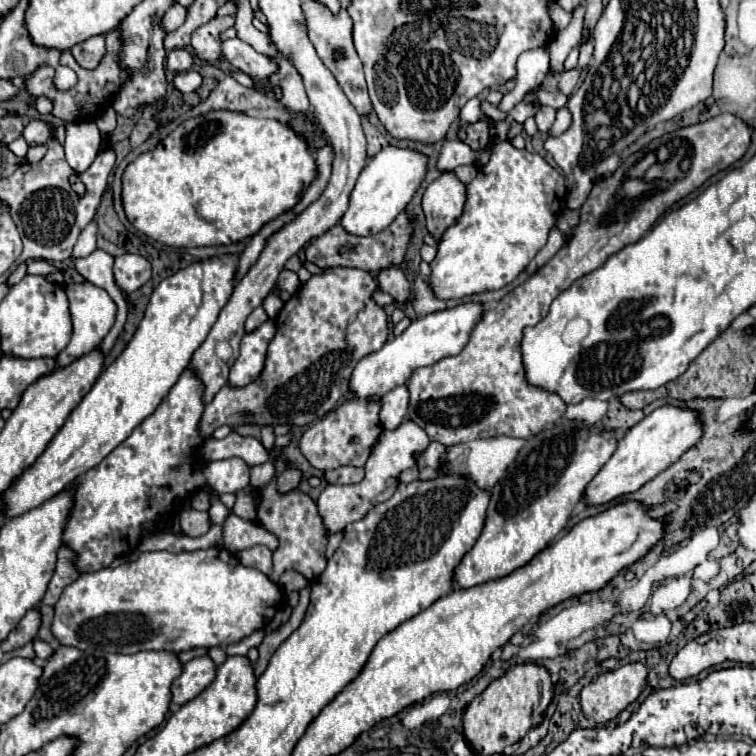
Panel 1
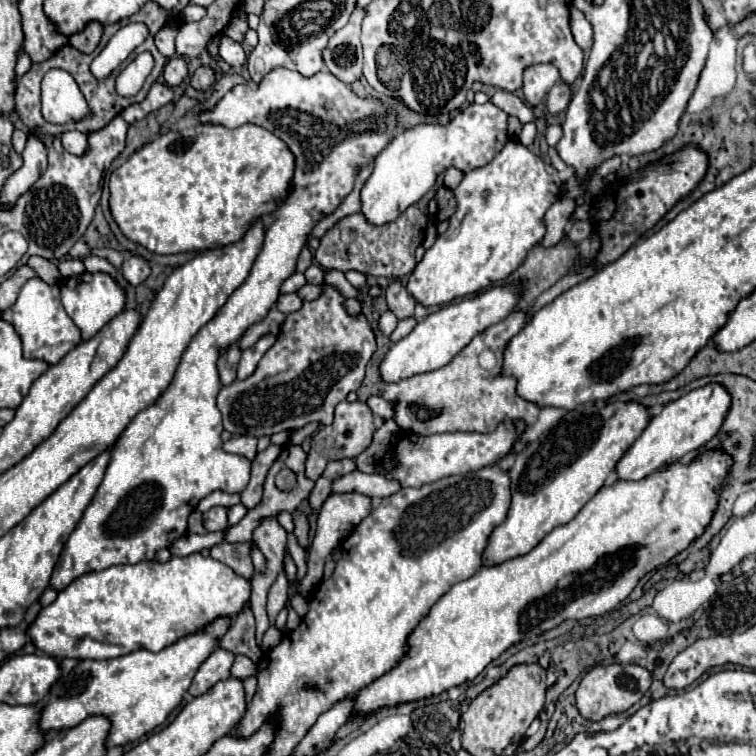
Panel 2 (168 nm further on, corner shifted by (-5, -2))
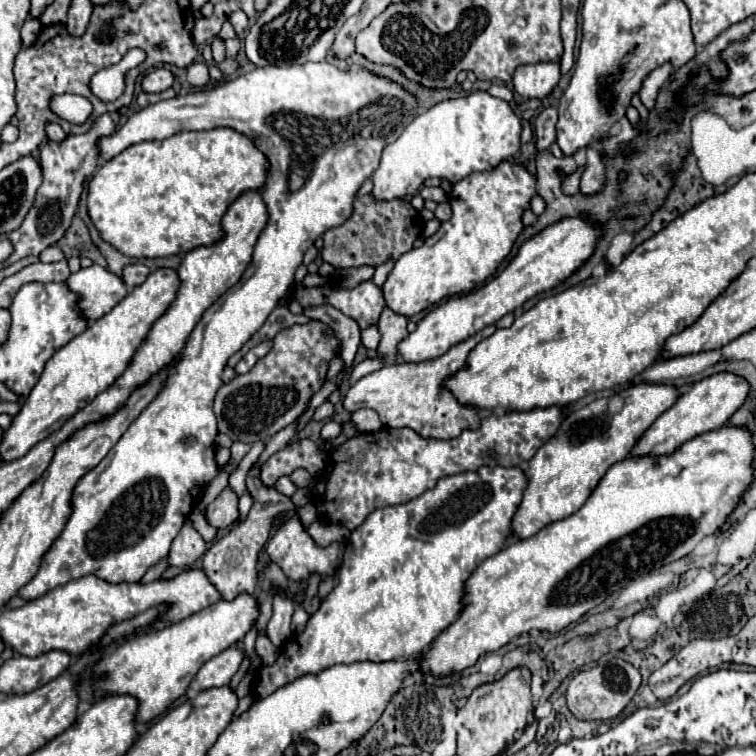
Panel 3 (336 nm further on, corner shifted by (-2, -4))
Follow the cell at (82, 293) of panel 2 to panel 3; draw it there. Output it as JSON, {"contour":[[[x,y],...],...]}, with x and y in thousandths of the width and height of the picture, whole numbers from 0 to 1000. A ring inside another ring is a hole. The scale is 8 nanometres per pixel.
{"contour":[[[131,349],[94,362],[89,368],[89,378],[107,392],[104,410],[115,423],[134,421],[168,392],[163,370]]]}

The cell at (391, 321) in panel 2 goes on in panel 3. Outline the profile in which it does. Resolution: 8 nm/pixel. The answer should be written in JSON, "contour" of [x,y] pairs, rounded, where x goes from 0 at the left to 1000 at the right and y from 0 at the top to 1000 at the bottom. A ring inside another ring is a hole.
{"contour":[[[491,431],[485,437],[478,439],[478,455],[488,463],[496,463],[499,455],[501,455],[501,439],[499,439],[499,431]]]}

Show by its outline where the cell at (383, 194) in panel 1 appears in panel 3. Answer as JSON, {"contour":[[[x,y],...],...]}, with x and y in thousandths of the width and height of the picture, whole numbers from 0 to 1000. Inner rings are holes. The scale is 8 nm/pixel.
{"contour":[[[626,119],[615,127],[586,132],[557,148],[533,177],[507,198],[504,217],[493,230],[493,259],[499,265],[520,265],[549,257],[557,243],[570,235],[591,235],[597,243],[626,228],[652,225],[660,214],[687,201],[689,159],[676,140],[647,122]]]}

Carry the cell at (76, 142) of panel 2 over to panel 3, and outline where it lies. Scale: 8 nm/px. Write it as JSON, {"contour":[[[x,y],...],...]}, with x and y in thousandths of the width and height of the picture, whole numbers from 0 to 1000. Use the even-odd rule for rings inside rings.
{"contour":[[[65,161],[65,164],[60,167],[60,177],[62,177],[65,185],[73,185],[73,188],[81,188],[81,185],[89,180],[75,161]]]}

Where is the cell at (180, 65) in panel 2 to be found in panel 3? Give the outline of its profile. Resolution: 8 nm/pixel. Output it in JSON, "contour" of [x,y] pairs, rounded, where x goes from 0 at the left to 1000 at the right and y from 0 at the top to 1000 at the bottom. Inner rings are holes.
{"contour":[[[208,90],[189,103],[187,116],[189,116],[189,122],[216,122],[216,119],[226,116],[226,111],[229,111],[229,98],[218,90]]]}

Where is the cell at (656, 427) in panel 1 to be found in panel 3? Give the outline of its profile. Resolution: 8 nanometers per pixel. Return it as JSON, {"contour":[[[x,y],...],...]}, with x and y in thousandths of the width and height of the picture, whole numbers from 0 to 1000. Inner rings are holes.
{"contour":[[[951,492],[951,495],[935,497],[925,505],[919,505],[911,519],[901,521],[898,529],[864,558],[864,563],[848,577],[848,582],[843,585],[843,590],[837,593],[835,601],[837,603],[888,601],[903,585],[909,585],[930,571],[954,566],[956,561],[962,561],[967,548],[985,532],[988,516],[991,516],[991,511],[988,511],[985,500],[978,500],[975,495],[962,495],[962,492]]]}

